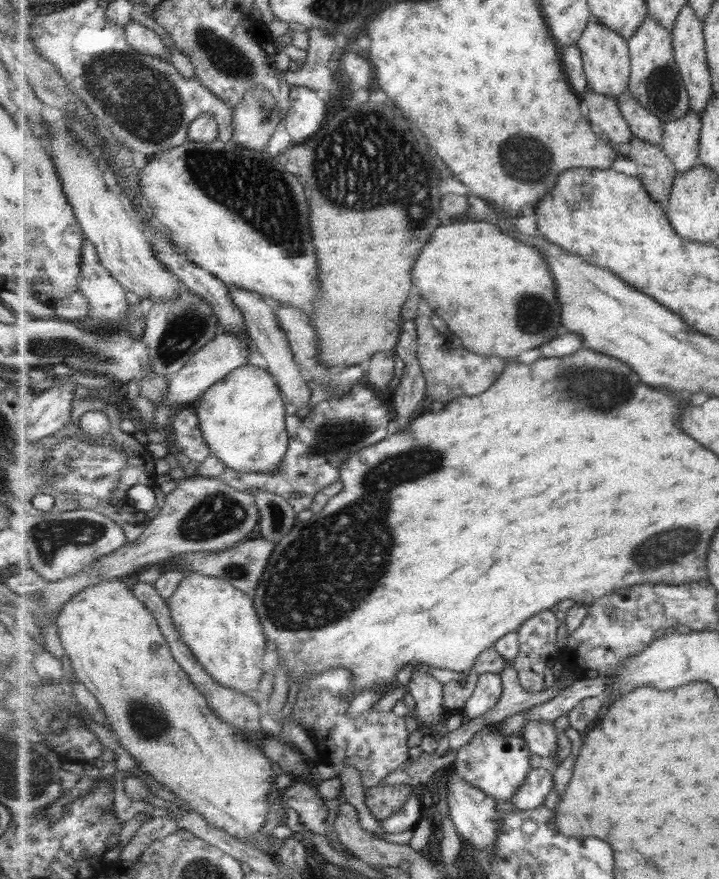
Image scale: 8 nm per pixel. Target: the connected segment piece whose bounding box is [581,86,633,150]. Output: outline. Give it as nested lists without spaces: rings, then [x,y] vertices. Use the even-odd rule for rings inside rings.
[[[588,86],[581,100],[593,126],[616,147],[625,150],[632,141],[633,134],[617,98],[601,94]]]

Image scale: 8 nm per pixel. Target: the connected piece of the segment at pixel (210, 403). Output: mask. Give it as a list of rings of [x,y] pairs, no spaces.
[[[253,364],[236,368],[209,387],[195,403],[200,429],[212,454],[226,467],[243,473],[274,473],[283,463],[291,437],[286,424],[285,403],[280,385],[268,369]]]

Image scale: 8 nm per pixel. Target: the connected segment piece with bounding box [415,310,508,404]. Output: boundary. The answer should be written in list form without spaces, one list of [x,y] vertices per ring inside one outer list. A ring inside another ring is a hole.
[[[424,310],[415,321],[418,343],[420,344],[420,367],[428,383],[427,396],[429,400],[447,404],[463,395],[477,396],[483,394],[504,374],[504,368],[508,366],[505,357],[483,356],[481,353],[471,352],[467,348],[455,348],[447,335],[439,332],[433,326],[427,310]]]

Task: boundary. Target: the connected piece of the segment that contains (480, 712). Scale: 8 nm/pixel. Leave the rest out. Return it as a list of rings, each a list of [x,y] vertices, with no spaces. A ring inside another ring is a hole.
[[[485,674],[477,683],[476,690],[469,698],[465,708],[465,724],[467,720],[483,717],[499,703],[504,691],[502,677],[499,674]]]

